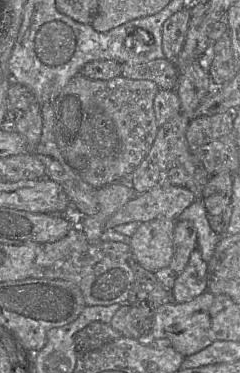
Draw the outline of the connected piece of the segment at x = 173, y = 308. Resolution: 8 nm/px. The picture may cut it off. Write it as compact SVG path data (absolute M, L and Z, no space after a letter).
M209 290L185 303L169 302L162 305L156 312L154 325L150 332L142 334L138 341L150 345L156 339L166 338L171 346L184 357L197 353L209 346L212 340L210 307L215 295Z

